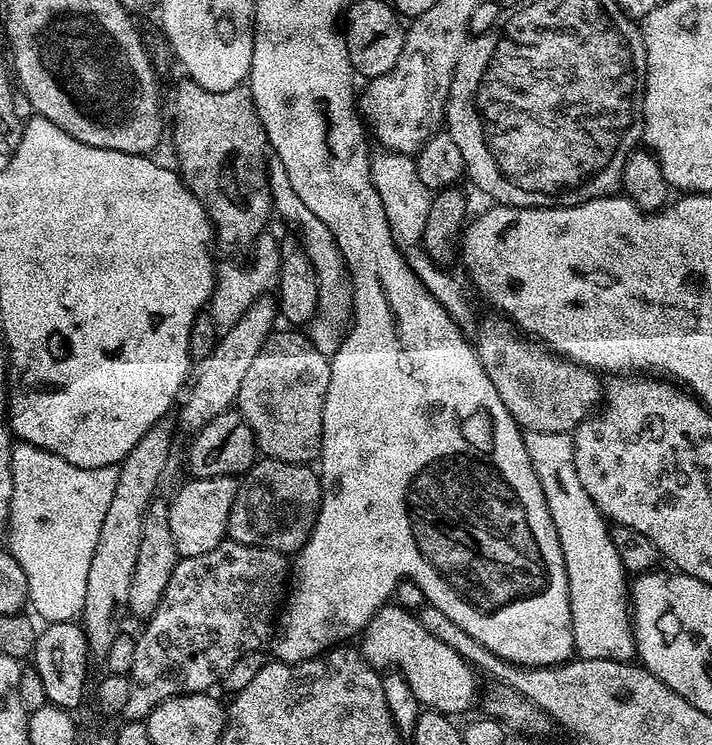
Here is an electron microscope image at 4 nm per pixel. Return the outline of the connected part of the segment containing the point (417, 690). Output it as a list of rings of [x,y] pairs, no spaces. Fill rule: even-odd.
[[[385,606],[377,610],[372,621],[364,627],[360,642],[358,648],[364,659],[377,670],[395,670],[404,675],[406,682],[410,682],[410,690],[425,709],[453,714],[466,711],[475,700],[477,703],[477,673],[472,665],[450,650],[446,642],[438,642],[409,609]]]

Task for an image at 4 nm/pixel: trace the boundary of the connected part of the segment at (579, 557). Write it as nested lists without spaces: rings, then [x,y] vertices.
[[[524,432],[526,454],[530,454],[530,462],[538,474],[538,482],[542,486],[542,494],[546,498],[546,506],[550,510],[550,518],[554,522],[554,530],[558,530],[558,538],[562,546],[562,558],[568,575],[568,593],[570,594],[570,610],[572,611],[572,633],[576,643],[576,652],[585,660],[623,660],[631,661],[636,656],[636,637],[632,630],[630,615],[630,584],[622,562],[618,558],[618,550],[614,550],[609,521],[597,510],[594,502],[582,490],[582,482],[578,482],[578,470],[574,466],[574,446],[571,435],[542,434],[541,432]]]

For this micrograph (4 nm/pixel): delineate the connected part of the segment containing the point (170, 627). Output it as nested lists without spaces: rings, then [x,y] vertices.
[[[227,538],[214,546],[214,550],[206,550],[206,554],[179,559],[161,602],[152,617],[147,619],[143,634],[137,637],[134,661],[128,675],[130,697],[121,713],[123,719],[144,720],[170,697],[207,693],[223,681],[238,658],[263,649],[273,635],[290,580],[290,564],[284,560],[287,560],[285,553],[276,552],[273,548],[246,546]]]

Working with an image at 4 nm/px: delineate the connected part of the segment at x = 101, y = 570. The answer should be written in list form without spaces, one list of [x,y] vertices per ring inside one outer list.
[[[165,418],[157,420],[154,426],[150,426],[150,430],[146,430],[146,434],[142,434],[142,438],[134,446],[134,450],[130,450],[130,454],[125,456],[122,463],[119,465],[120,473],[118,474],[118,486],[114,490],[114,498],[110,498],[110,510],[106,510],[106,519],[102,521],[102,534],[98,534],[98,546],[94,550],[94,559],[90,562],[90,582],[86,582],[86,602],[84,603],[84,611],[82,613],[82,627],[86,638],[88,639],[88,651],[93,661],[107,661],[110,654],[110,646],[114,646],[114,638],[121,635],[120,619],[125,618],[128,612],[127,595],[130,591],[130,580],[133,577],[135,562],[138,557],[138,546],[142,541],[142,530],[144,515],[147,514],[148,505],[151,504],[154,497],[157,495],[156,487],[160,484],[160,479],[164,476],[164,467],[168,464],[168,455],[172,452],[172,424],[171,419]]]

